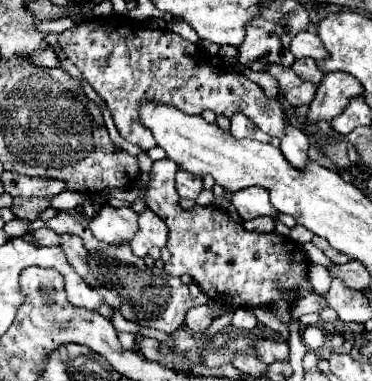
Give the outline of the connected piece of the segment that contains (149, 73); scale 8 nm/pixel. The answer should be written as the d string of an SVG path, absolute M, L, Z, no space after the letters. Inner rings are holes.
M120 16L94 18L74 24L70 30L62 32L58 46L64 50L66 58L78 66L98 96L108 104L120 136L142 150L154 148L156 142L150 130L138 122L140 100L172 104L186 114L202 114L202 110L208 108L230 118L240 110L262 132L276 138L280 138L284 132L284 110L280 102L268 100L262 88L246 76L220 70L212 72L208 56L196 44L170 30L154 30L146 24L130 18L124 20Z

